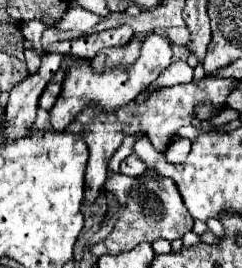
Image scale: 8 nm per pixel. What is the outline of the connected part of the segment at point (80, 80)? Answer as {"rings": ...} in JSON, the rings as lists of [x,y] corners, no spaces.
{"rings":[[[155,33],[148,35],[141,47],[141,55],[135,61],[135,65],[129,71],[105,71],[105,73],[95,73],[89,61],[77,61],[69,69],[69,77],[63,81],[63,91],[55,101],[55,107],[49,111],[51,113],[51,125],[53,131],[65,131],[67,125],[89,105],[95,105],[103,109],[105,113],[113,113],[125,103],[133,101],[141,91],[151,87],[151,83],[171,65],[173,61],[172,44],[164,37]]]}

